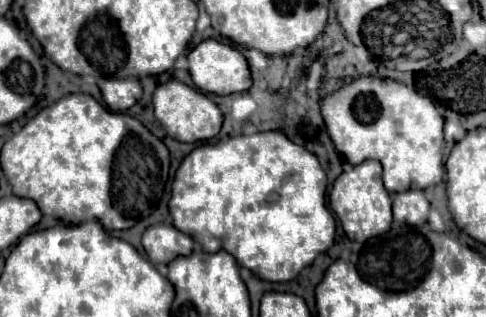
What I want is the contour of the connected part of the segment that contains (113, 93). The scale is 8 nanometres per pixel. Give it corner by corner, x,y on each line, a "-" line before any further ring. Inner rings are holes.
110,78
100,86
102,98
112,112
124,112
136,104
142,96
142,86
138,80
118,80

